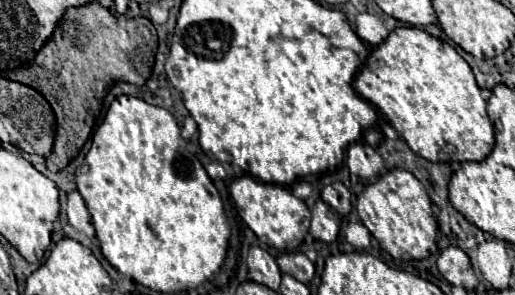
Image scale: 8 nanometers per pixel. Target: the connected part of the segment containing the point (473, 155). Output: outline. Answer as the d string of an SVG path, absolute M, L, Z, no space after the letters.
M396 27L386 41L370 53L356 77L354 87L366 101L370 101L390 119L410 149L428 161L482 161L494 147L494 127L488 119L486 101L480 95L480 87L476 85L470 65L450 43L432 37L424 29Z

